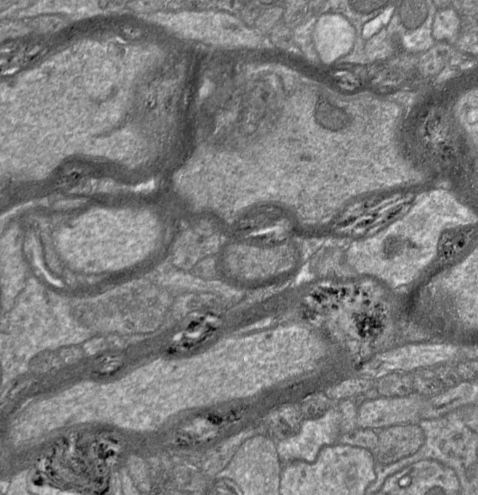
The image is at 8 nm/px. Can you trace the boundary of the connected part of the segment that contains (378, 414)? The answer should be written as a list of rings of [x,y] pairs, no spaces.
[[[413,391],[402,397],[366,399],[357,410],[357,428],[377,431],[396,424],[418,424],[425,398],[427,397]]]

